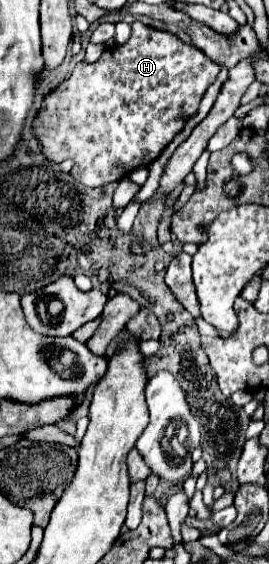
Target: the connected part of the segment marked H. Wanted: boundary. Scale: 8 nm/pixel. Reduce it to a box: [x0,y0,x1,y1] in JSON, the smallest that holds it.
[33,22,221,186]

